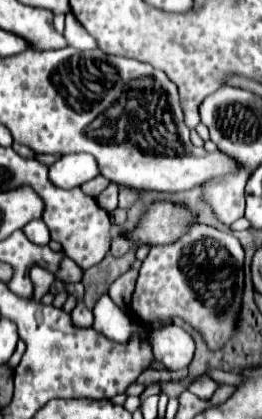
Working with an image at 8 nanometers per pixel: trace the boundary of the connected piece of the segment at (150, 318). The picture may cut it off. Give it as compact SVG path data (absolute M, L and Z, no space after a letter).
M191 224L187 234L183 234L179 240L167 246L153 246L149 256L143 260L135 284L135 294L131 296L131 314L135 316L133 320L141 324L153 324L153 322L171 322L173 318L179 316L203 336L209 350L223 348L233 338L233 332L237 334L243 304L243 258L245 258L243 246L233 234L221 232L207 224Z

